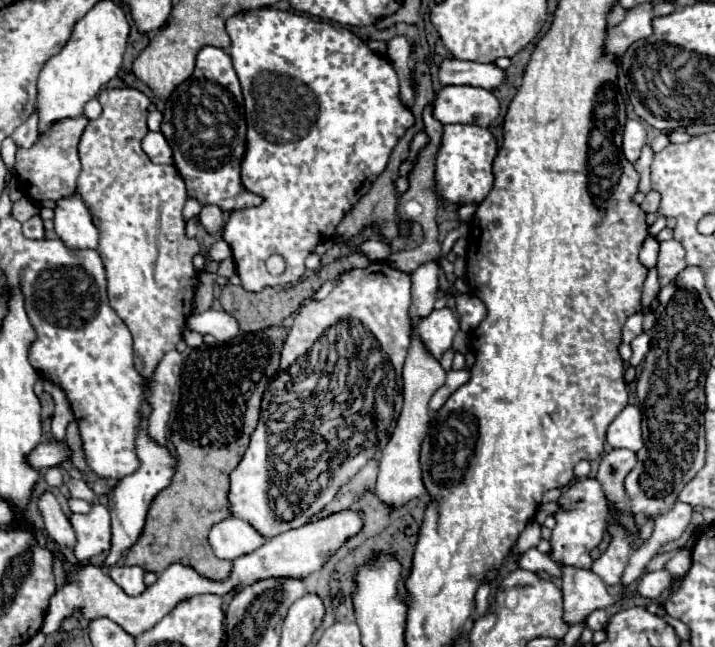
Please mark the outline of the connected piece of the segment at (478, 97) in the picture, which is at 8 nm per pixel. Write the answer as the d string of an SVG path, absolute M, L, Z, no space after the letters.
M442 87L432 103L440 123L468 123L488 127L498 117L496 97L480 87Z

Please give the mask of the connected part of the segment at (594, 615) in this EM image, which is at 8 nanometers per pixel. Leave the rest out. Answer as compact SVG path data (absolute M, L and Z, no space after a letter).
M600 609L600 611L592 611L588 617L586 617L586 625L592 629L592 631L598 631L598 629L604 629L608 623L608 615L606 615L606 609Z

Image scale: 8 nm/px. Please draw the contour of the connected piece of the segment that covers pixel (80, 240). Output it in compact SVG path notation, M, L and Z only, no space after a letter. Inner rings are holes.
M70 195L56 201L54 225L58 237L70 249L96 249L98 229L92 223L88 207L80 195Z

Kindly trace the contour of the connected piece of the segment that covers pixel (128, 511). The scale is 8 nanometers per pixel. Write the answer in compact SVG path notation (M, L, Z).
M142 421L140 425L140 435L138 435L138 443L136 443L136 451L138 451L138 459L140 459L140 469L124 479L120 479L120 483L114 487L114 491L110 493L110 515L112 515L112 549L110 555L106 557L106 565L114 565L122 553L136 543L142 527L144 527L144 519L146 519L146 511L150 507L150 501L164 489L170 485L170 479L174 475L174 465L176 461L170 457L170 451L158 443L152 443L150 437L146 435L146 421Z

